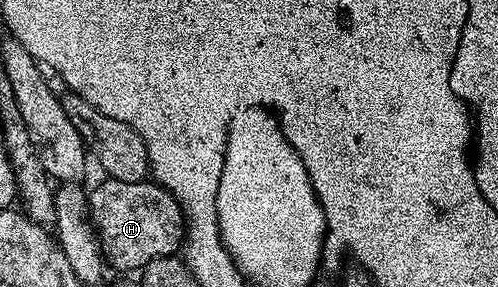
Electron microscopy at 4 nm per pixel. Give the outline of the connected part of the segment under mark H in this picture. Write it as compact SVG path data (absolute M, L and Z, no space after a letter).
M114 177L101 179L101 182L87 193L87 212L89 220L101 244L101 253L110 266L117 269L140 271L151 259L174 256L182 248L185 239L185 216L181 204L163 186L152 179L139 183L123 183Z

